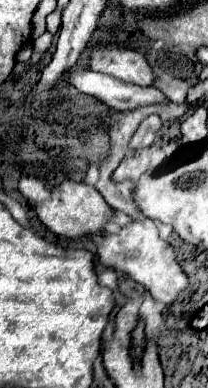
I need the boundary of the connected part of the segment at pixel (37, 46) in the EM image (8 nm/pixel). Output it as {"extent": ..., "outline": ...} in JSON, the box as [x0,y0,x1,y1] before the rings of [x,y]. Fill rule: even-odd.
{"extent":[33,32,53,55],"outline":[[[45,32],[33,42],[33,49],[41,55],[51,47],[53,36],[49,32]]]}

